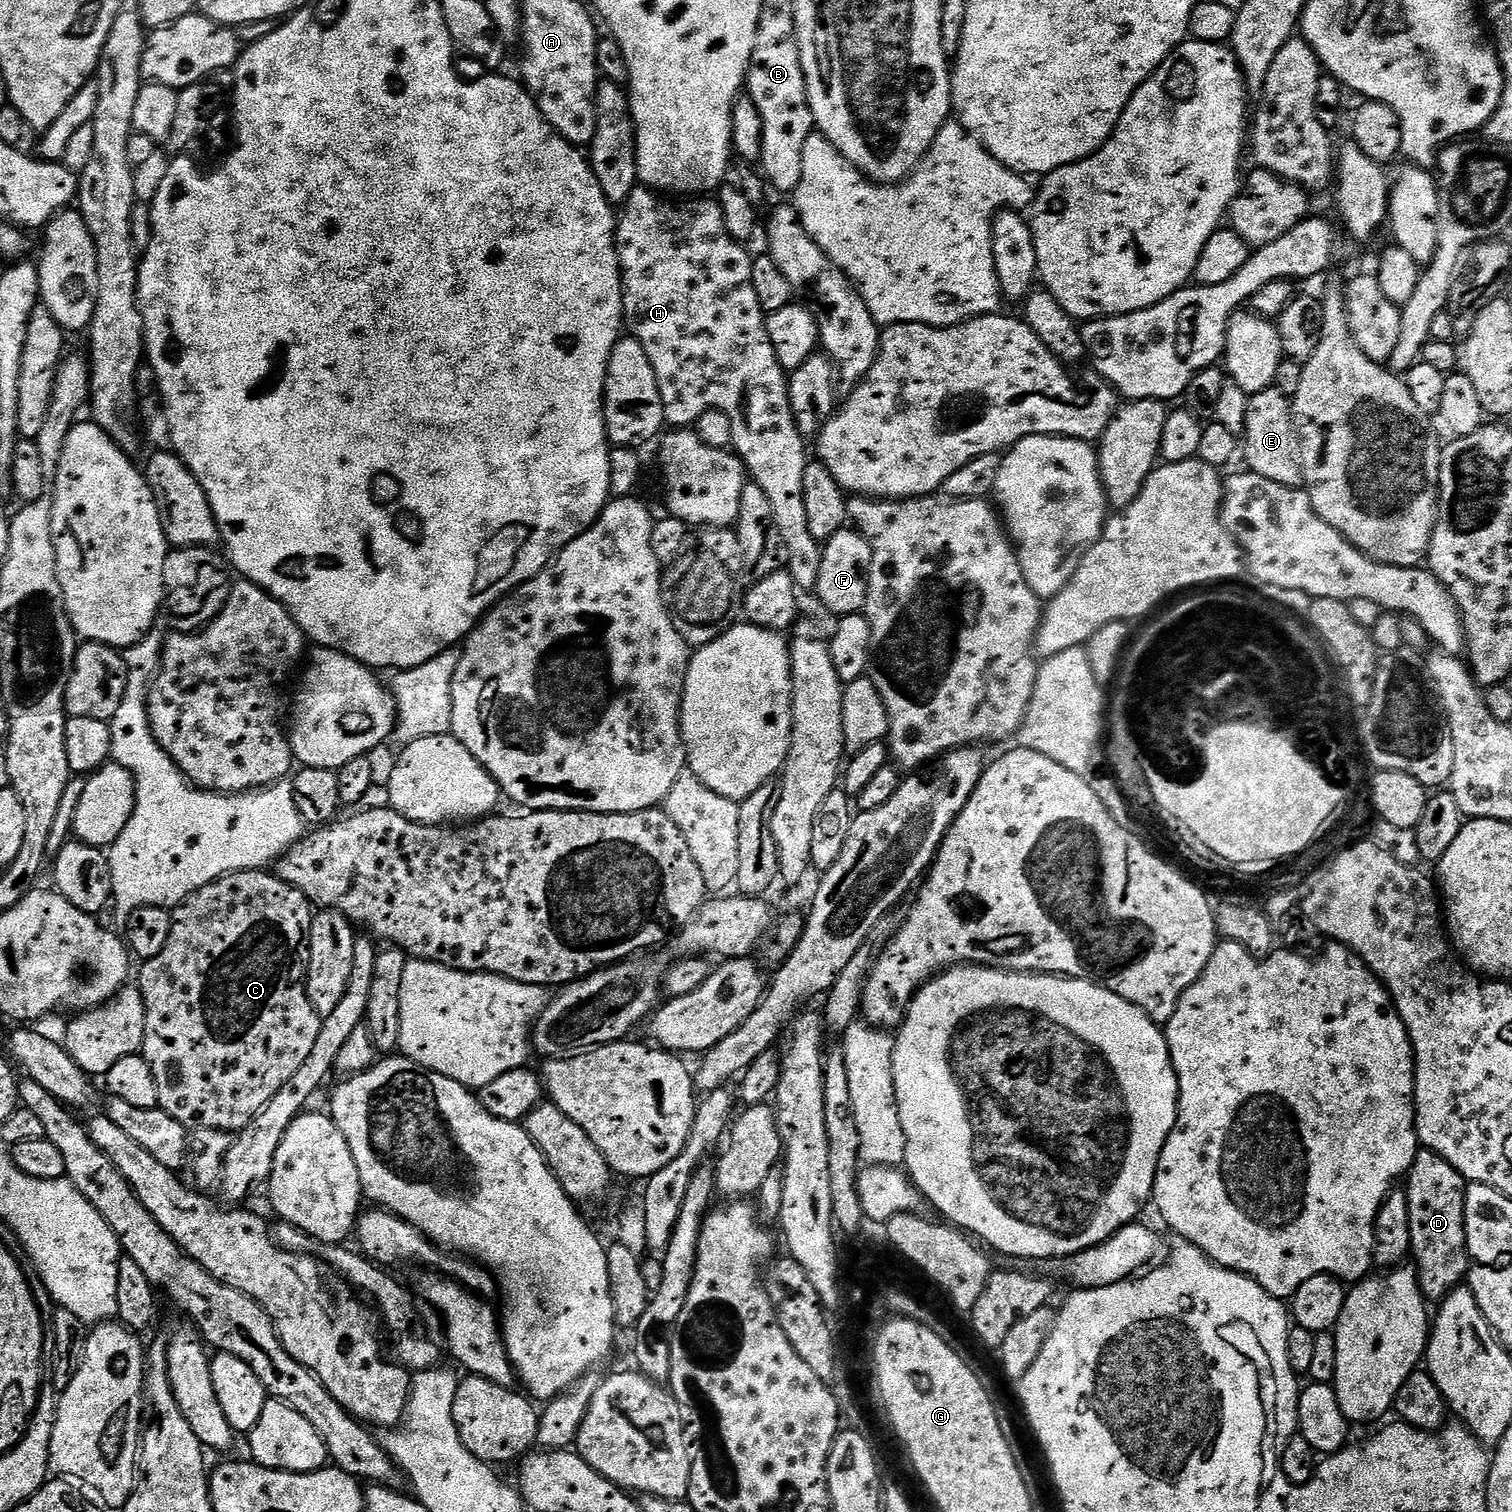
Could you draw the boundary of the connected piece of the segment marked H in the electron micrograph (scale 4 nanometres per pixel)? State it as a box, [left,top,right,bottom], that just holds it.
[616,186,824,593]

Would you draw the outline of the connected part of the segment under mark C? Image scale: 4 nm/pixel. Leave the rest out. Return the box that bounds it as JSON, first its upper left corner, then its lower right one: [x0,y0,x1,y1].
[138,870,322,1134]

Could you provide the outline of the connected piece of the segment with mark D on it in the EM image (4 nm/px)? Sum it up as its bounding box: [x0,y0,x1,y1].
[1406,1150,1470,1302]

